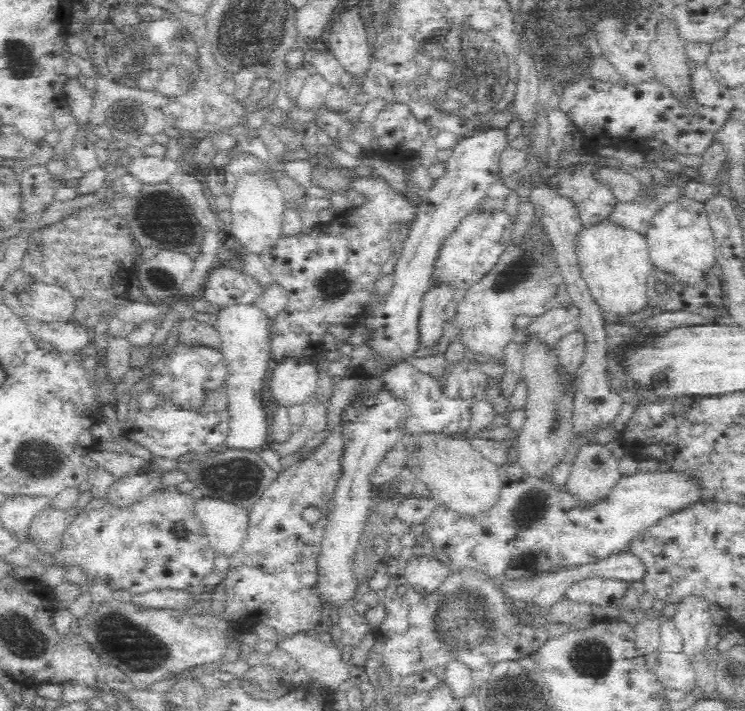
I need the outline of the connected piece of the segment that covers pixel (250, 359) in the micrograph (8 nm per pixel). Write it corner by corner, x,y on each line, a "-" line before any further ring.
230,304
217,308
216,323
221,344
220,350
227,359
227,402
229,412
229,435
226,446
260,450
272,439
272,429
266,422
264,386
272,358
269,348
271,321
256,304

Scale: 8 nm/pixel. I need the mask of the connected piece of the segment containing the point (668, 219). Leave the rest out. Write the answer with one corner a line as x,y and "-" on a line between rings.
681,195
656,210
650,220
645,239
653,267
673,272
684,282
698,282
702,276
716,269
714,231
709,223
705,203

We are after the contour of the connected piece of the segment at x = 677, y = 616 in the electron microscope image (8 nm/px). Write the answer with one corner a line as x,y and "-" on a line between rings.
684,598
669,613
676,621
683,642
680,652
693,663
693,660
696,660
700,654
705,654
709,648
708,640
714,626
711,622
709,604
706,600
698,598

